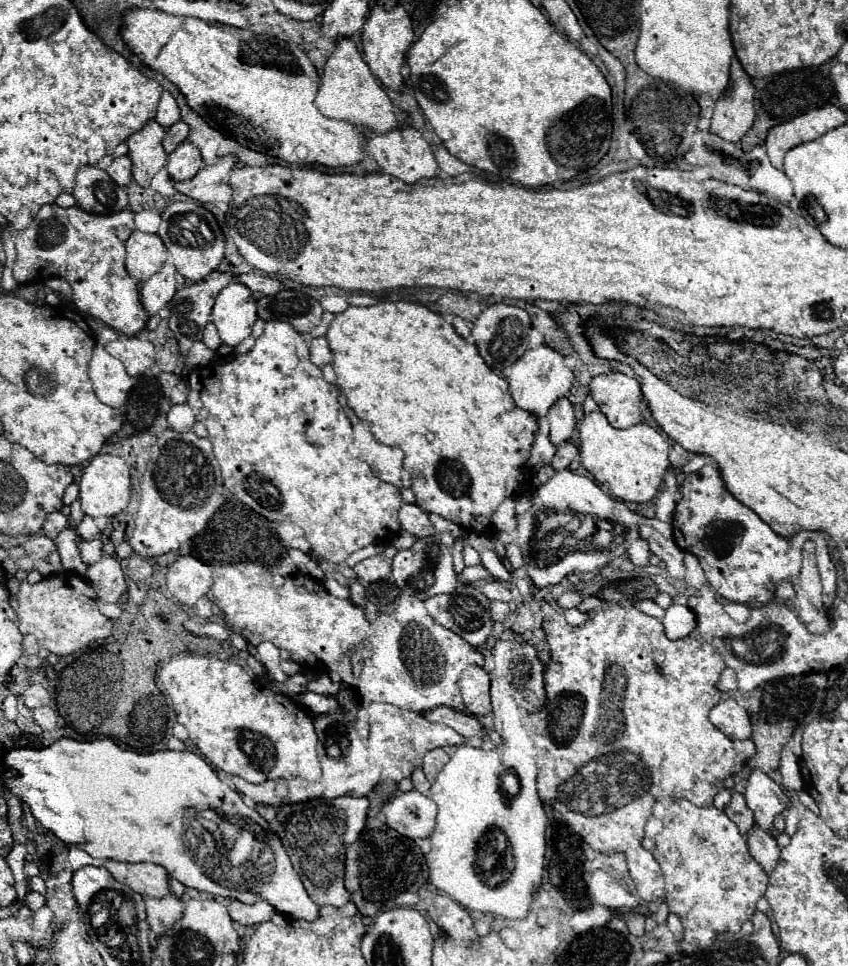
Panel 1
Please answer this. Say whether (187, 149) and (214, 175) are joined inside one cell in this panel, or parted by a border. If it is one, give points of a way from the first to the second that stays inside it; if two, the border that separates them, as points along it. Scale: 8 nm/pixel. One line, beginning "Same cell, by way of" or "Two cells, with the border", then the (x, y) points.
Two cells, with the border (171, 178), (174, 178), (176, 181), (185, 181), (191, 179), (201, 168), (203, 168), (204, 165)

